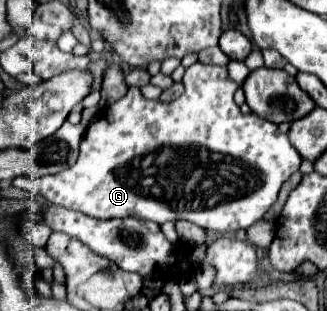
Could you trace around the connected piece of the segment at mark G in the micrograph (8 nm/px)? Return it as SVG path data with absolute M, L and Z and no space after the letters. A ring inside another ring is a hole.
M195 63L191 67L187 67L185 75L183 75L183 85L185 91L169 101L147 101L141 91L137 87L129 87L129 91L125 93L125 97L121 97L117 103L113 103L113 107L109 107L109 111L105 111L105 115L101 115L87 131L85 137L81 141L79 147L79 157L75 161L73 167L57 173L57 175L45 175L41 179L37 179L37 185L41 187L41 195L45 195L45 199L49 199L53 205L61 205L67 209L75 209L81 211L85 215L93 215L97 219L111 219L111 217L137 217L137 219L149 219L153 223L167 223L167 221L191 221L203 229L213 229L213 231L245 231L247 227L251 227L255 221L259 221L263 217L263 213L275 203L279 187L283 185L283 181L287 181L295 171L299 171L301 165L301 155L295 151L295 147L289 143L287 135L279 133L275 123L269 123L253 113L243 115L241 109L237 107L237 103L233 101L233 93L237 91L237 83L233 83L227 75L227 67L215 67L215 65L203 65L203 63Z

